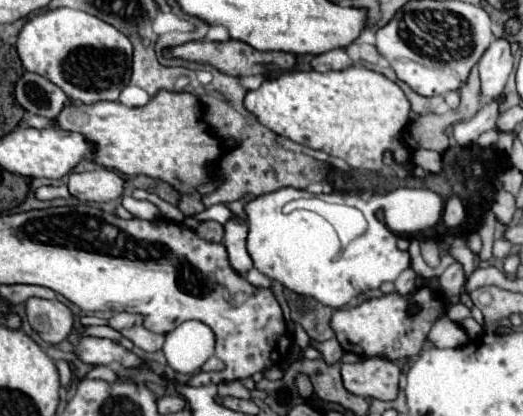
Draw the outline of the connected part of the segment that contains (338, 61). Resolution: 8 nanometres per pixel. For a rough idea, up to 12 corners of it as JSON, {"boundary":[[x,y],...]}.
{"boundary":[[342,49],[326,51],[310,61],[314,71],[340,71],[352,61]]}

